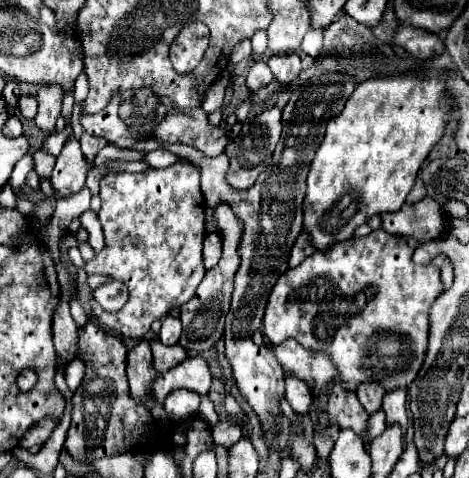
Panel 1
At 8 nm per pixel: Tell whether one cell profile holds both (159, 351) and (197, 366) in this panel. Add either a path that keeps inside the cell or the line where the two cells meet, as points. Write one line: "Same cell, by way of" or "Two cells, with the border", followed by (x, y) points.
Two cells, with the border (159, 374), (164, 374), (166, 371), (173, 369), (176, 365), (189, 358), (190, 355)

